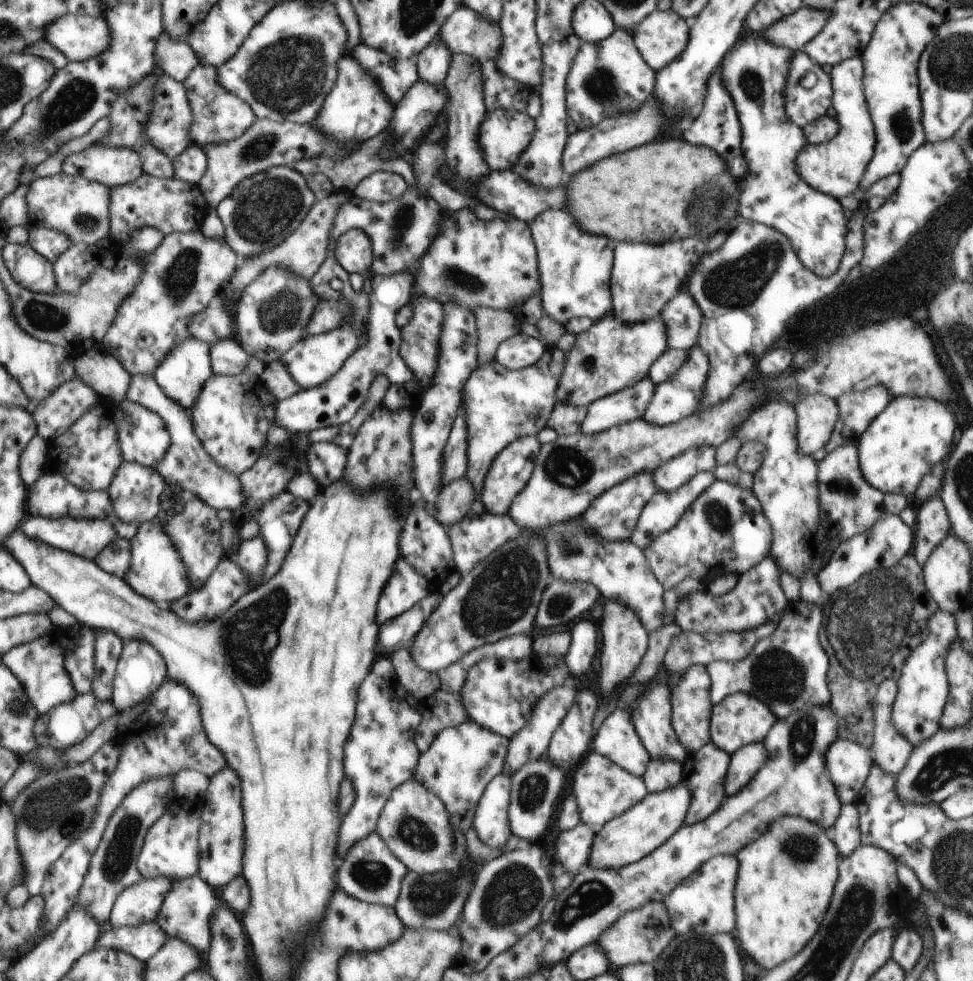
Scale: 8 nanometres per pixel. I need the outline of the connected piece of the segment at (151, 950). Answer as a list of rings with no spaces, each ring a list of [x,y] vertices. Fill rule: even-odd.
[[[150,922],[135,927],[105,927],[97,944],[131,954],[138,960],[146,962],[161,950],[168,938],[161,925]]]

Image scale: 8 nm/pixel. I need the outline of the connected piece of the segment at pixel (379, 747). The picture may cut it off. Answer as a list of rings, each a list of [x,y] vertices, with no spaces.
[[[388,658],[376,660],[368,672],[368,678],[358,690],[356,720],[350,732],[350,740],[344,746],[344,770],[356,786],[356,800],[340,828],[340,852],[348,850],[357,840],[375,831],[378,817],[390,798],[389,794],[413,778],[421,755],[415,743],[415,732],[420,721],[420,708],[401,685],[393,664],[390,664]]]

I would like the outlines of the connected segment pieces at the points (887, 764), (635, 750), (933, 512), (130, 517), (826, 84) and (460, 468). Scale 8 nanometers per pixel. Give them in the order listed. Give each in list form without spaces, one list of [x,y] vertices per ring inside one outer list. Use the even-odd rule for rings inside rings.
[[[888,679],[879,685],[875,693],[875,724],[873,746],[870,749],[874,763],[883,771],[897,775],[907,763],[915,746],[904,738],[892,720],[892,705],[897,695],[897,682]]]
[[[647,684],[624,687],[624,690],[620,693],[615,710],[607,716],[599,728],[598,735],[592,740],[592,750],[605,756],[608,760],[620,766],[620,768],[639,777],[643,776],[652,758],[650,758],[648,751],[644,748],[638,733],[635,731],[631,719],[631,709],[635,708],[634,702],[638,702],[638,696],[641,696],[647,690]]]
[[[939,496],[916,504],[915,510],[918,528],[915,531],[913,555],[924,566],[932,551],[951,532],[951,522],[946,507]]]
[[[125,461],[121,464],[120,470],[118,470],[117,476],[108,490],[108,494],[113,504],[113,512],[117,514],[117,517],[122,522],[139,525],[142,522],[157,519],[161,508],[160,496],[164,496],[168,488],[163,476],[156,472],[153,467]]]
[[[804,50],[796,51],[785,84],[787,117],[801,129],[814,123],[828,112],[832,93],[831,78],[824,72],[822,66],[808,58]],[[807,72],[814,74],[814,84],[810,84],[810,88],[802,84],[802,80],[806,80]]]
[[[461,407],[459,408],[459,414],[455,418],[452,430],[450,431],[444,452],[443,452],[443,484],[447,485],[449,482],[456,480],[457,478],[462,478],[467,474],[468,457],[468,433],[467,433],[467,418],[465,415],[465,410]]]

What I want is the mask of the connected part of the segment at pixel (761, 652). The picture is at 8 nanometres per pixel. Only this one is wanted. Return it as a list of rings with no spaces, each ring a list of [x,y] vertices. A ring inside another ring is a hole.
[[[806,601],[788,602],[776,632],[761,638],[748,656],[736,662],[712,661],[705,667],[711,678],[712,704],[734,693],[746,693],[761,700],[780,720],[795,710],[832,705],[826,684],[829,658],[819,641],[822,608]]]

